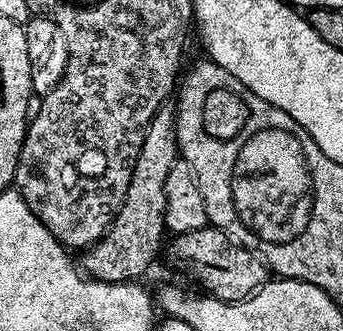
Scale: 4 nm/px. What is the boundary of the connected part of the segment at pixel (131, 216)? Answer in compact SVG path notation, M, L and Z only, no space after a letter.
M166 103L161 106L161 110L153 116L145 129L143 147L139 147L137 162L131 171L131 183L127 183L127 195L119 211L114 215L105 234L80 254L79 268L84 276L95 281L133 283L141 279L141 276L152 267L153 260L156 259L160 249L162 252L163 242L167 237L165 188L167 174L178 159L177 115L174 106Z

